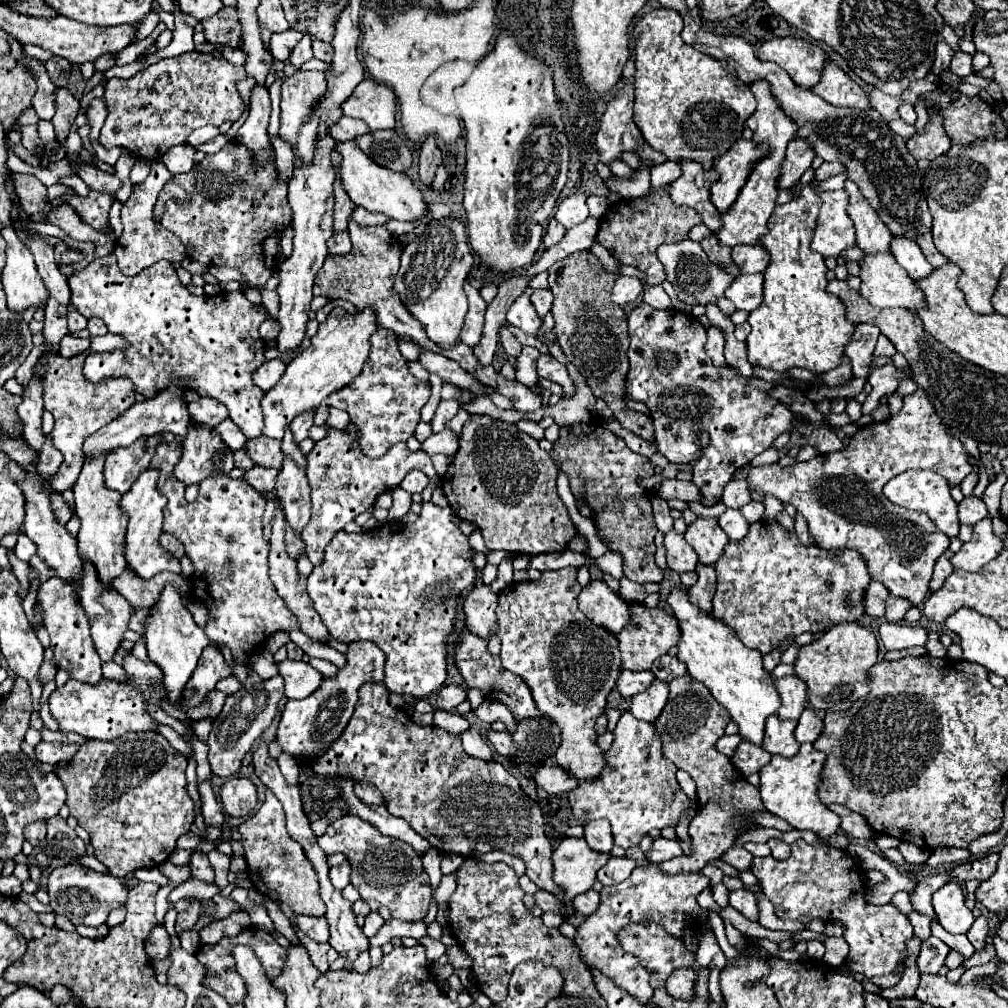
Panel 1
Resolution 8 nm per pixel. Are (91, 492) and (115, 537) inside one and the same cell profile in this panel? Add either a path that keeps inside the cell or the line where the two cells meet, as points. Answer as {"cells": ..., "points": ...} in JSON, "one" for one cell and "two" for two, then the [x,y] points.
{"cells":"one","points":[[95,520]]}

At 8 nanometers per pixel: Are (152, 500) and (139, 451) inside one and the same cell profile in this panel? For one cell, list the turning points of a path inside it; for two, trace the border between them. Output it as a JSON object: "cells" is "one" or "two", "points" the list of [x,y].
{"cells":"two","points":[[122,494],[130,491],[136,478],[139,478],[139,475],[145,469],[150,468]]}

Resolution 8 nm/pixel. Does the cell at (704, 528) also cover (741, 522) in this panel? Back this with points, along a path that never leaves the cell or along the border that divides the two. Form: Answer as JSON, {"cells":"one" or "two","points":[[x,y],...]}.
{"cells":"two","points":[[718,519],[721,529],[723,529],[723,531],[727,533],[730,540]]}

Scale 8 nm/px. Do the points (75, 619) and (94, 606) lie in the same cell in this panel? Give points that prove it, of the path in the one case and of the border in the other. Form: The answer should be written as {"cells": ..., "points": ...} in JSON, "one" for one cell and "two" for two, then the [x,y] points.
{"cells":"two","points":[[78,592],[78,600],[80,600],[82,608],[85,610],[90,621],[90,630],[95,649],[101,661],[104,662]]}

